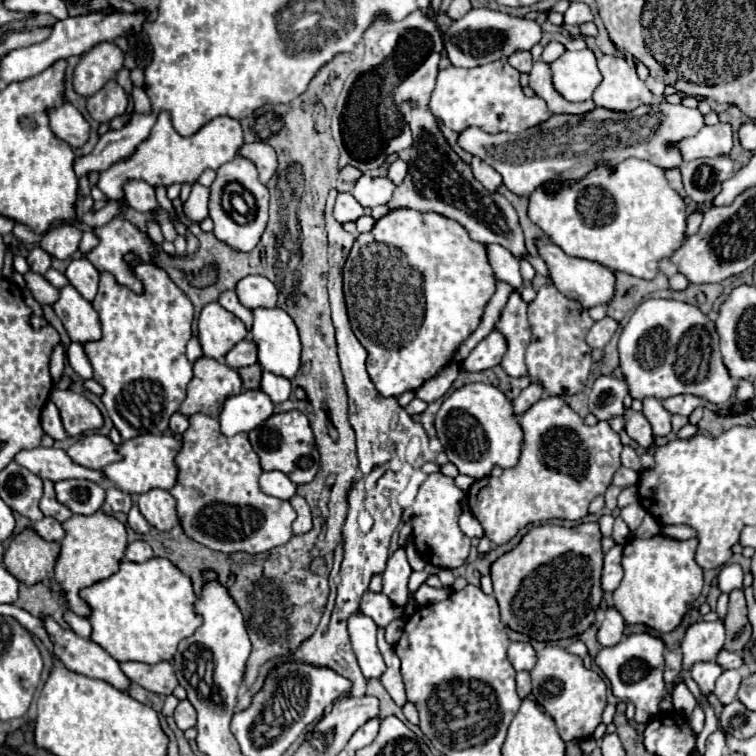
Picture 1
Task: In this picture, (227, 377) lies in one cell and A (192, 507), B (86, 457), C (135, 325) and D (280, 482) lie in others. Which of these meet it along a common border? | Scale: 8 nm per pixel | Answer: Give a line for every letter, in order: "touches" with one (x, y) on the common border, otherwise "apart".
A: touches (205, 414)
B: apart
C: touches (186, 387)
D: apart

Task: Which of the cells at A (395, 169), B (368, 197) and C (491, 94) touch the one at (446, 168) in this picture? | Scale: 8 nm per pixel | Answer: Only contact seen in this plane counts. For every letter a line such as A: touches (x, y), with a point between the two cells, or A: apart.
A: touches (405, 175)
B: touches (392, 194)
C: touches (429, 99)

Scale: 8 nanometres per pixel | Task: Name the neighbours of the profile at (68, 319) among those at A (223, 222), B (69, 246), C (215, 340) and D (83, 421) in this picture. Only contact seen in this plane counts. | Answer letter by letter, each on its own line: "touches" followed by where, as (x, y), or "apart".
A: apart
B: apart
C: apart
D: apart

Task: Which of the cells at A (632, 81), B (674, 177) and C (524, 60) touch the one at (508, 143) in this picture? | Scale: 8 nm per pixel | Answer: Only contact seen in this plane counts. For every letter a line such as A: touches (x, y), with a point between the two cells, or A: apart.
A: touches (625, 111)
B: touches (671, 167)
C: apart

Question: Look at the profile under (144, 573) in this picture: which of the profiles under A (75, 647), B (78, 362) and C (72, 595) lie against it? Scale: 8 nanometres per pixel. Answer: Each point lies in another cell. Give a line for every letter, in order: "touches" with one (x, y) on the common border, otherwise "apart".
A: touches (105, 650)
B: apart
C: touches (94, 583)

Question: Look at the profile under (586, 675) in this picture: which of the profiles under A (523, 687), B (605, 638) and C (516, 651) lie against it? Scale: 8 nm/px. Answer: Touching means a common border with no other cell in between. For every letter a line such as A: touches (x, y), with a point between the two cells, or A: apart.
A: touches (531, 683)
B: apart
C: touches (535, 661)

